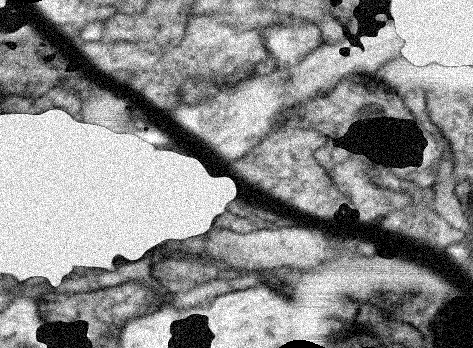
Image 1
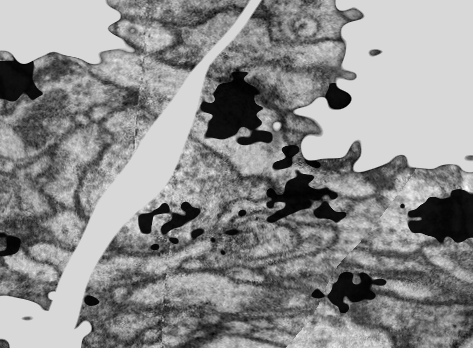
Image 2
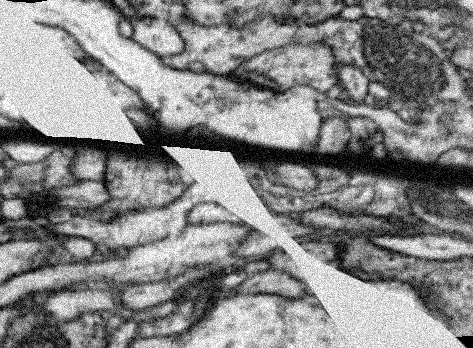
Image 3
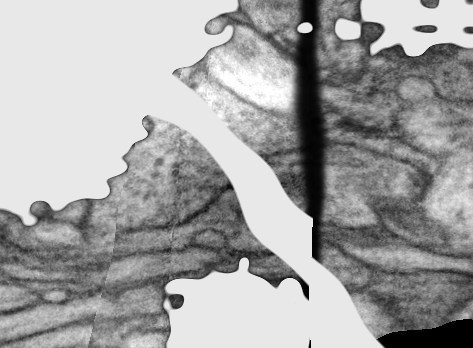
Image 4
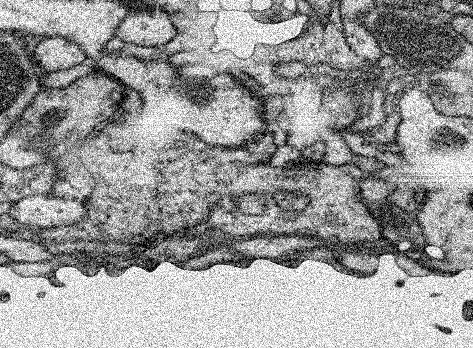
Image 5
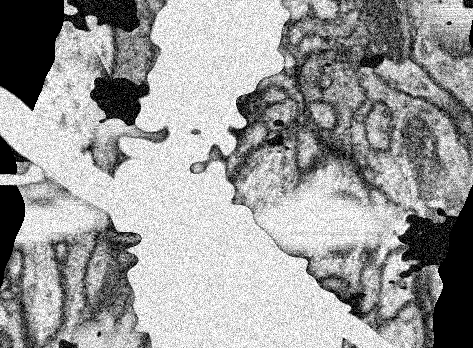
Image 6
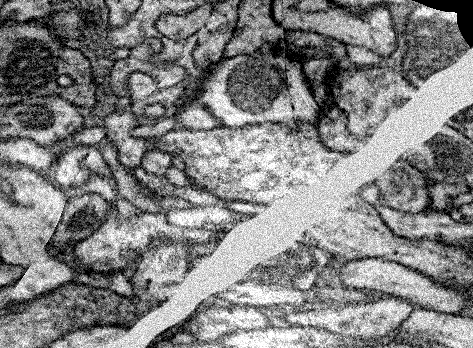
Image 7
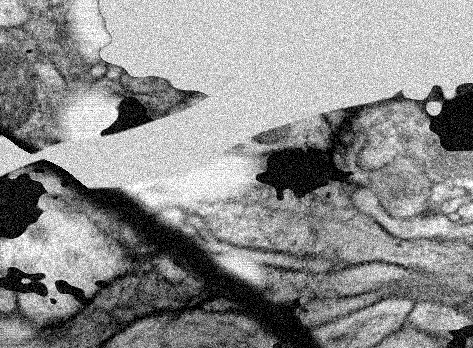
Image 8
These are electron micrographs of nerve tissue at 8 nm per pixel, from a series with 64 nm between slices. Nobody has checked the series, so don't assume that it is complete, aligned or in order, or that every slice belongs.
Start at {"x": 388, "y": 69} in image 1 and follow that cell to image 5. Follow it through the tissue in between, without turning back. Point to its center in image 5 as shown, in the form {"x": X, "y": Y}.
{"x": 56, "y": 55}

